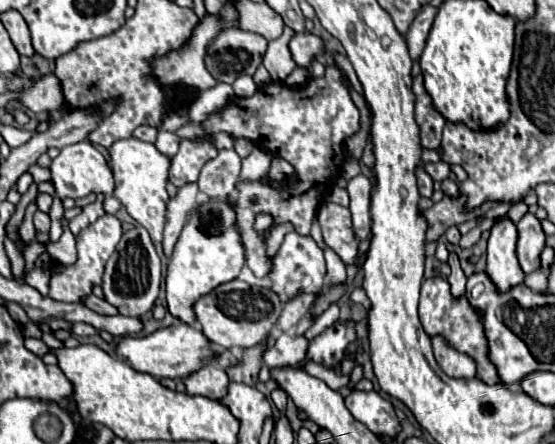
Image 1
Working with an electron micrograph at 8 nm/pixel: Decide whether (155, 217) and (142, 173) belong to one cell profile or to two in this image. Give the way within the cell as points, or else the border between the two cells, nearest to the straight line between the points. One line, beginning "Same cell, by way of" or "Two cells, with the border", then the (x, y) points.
Same cell, by way of (160, 212), (152, 199)

